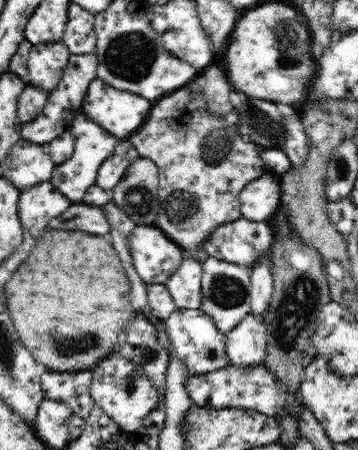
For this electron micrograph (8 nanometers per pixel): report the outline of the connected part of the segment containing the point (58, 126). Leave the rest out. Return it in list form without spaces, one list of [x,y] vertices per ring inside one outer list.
[[[95,52],[81,55],[71,54],[67,67],[62,73],[60,84],[52,92],[49,92],[49,99],[44,110],[34,120],[20,125],[21,138],[46,147],[47,143],[58,138],[60,134],[69,131],[72,120],[81,112],[82,100],[84,100],[84,96],[88,92],[90,82],[97,77],[96,70],[98,65],[98,57],[96,57]]]

